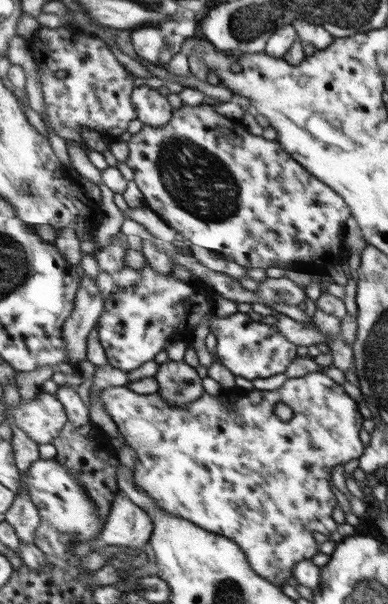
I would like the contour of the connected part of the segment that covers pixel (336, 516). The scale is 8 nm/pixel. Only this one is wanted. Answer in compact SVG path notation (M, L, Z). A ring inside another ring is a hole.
M323 369L319 372L309 372L309 374L299 378L288 378L281 388L272 391L262 391L255 388L246 391L233 388L222 390L217 395L204 392L196 401L180 407L172 405L162 394L139 394L128 385L114 386L109 390L98 392L98 394L90 391L90 396L91 404L95 401L101 401L107 405L108 411L120 426L123 441L136 451L139 456L139 461L135 466L136 483L148 491L154 498L156 506L160 506L162 510L173 516L190 520L193 524L197 524L209 532L215 532L236 541L243 553L246 554L251 569L255 570L259 577L270 581L273 585L282 588L283 585L287 584L287 579L291 578L291 572L293 572L295 565L305 560L311 561L311 558L323 553L323 536L330 535L341 526L343 513L339 506L339 488L335 488L335 472L339 472L339 468L343 468L344 464L351 464L351 460L360 460L366 452L367 444L363 444L363 428L367 428L367 420L363 418L363 408L359 408L360 402L353 400L345 392L343 384L339 384L339 380L335 380L335 376L331 376L331 372ZM279 402L283 402L291 408L293 416L290 420L283 421L275 415L275 406Z

